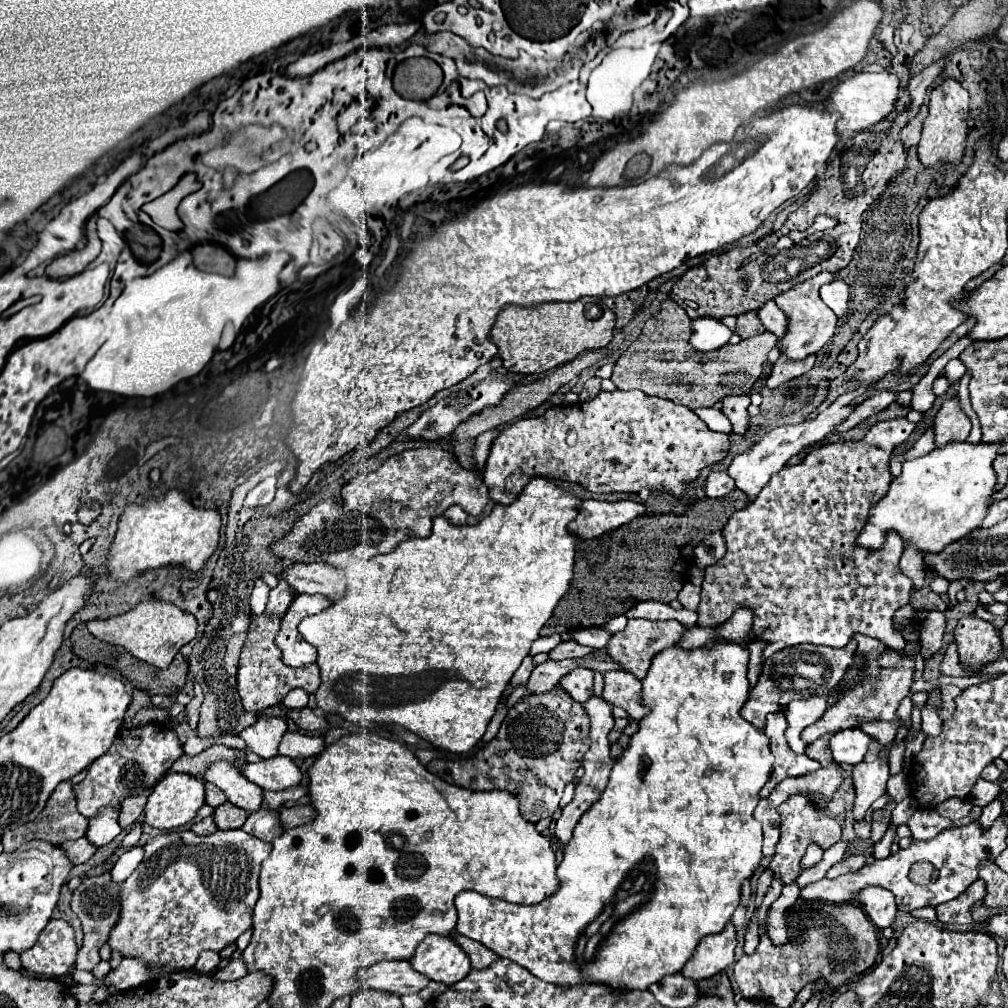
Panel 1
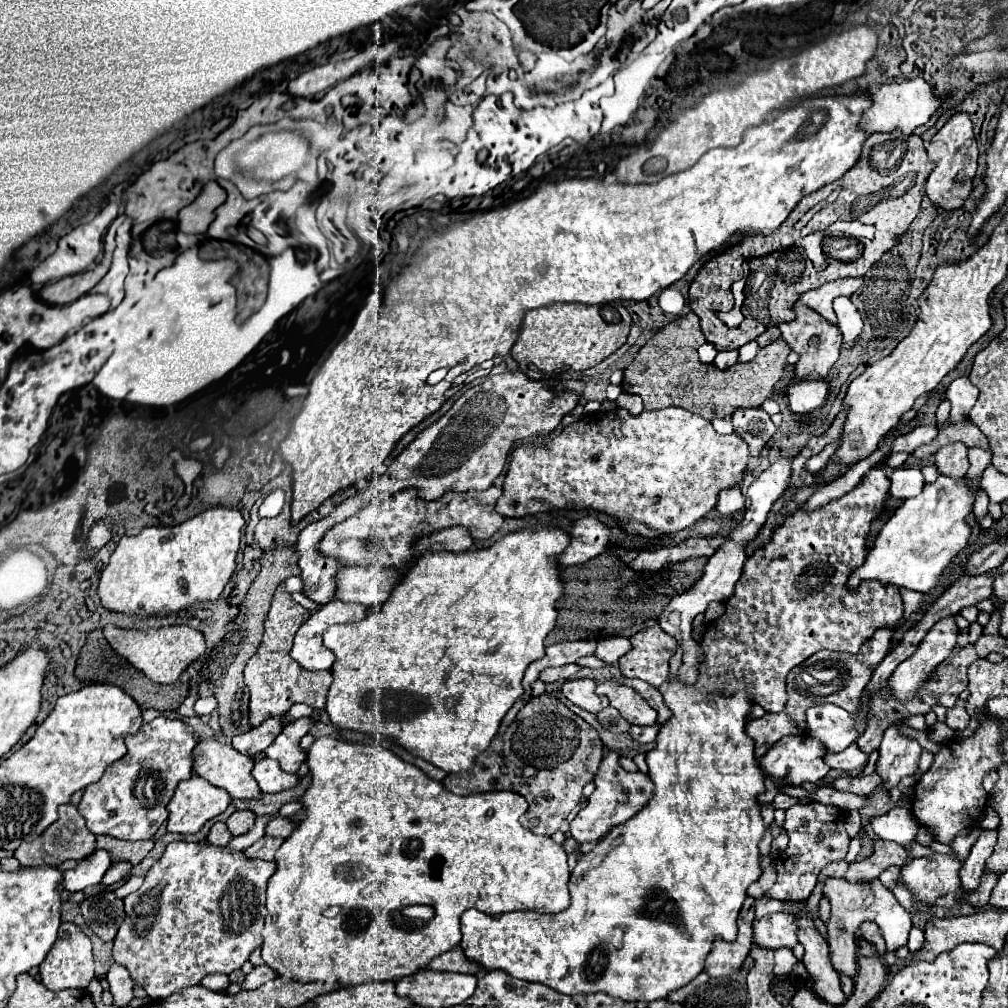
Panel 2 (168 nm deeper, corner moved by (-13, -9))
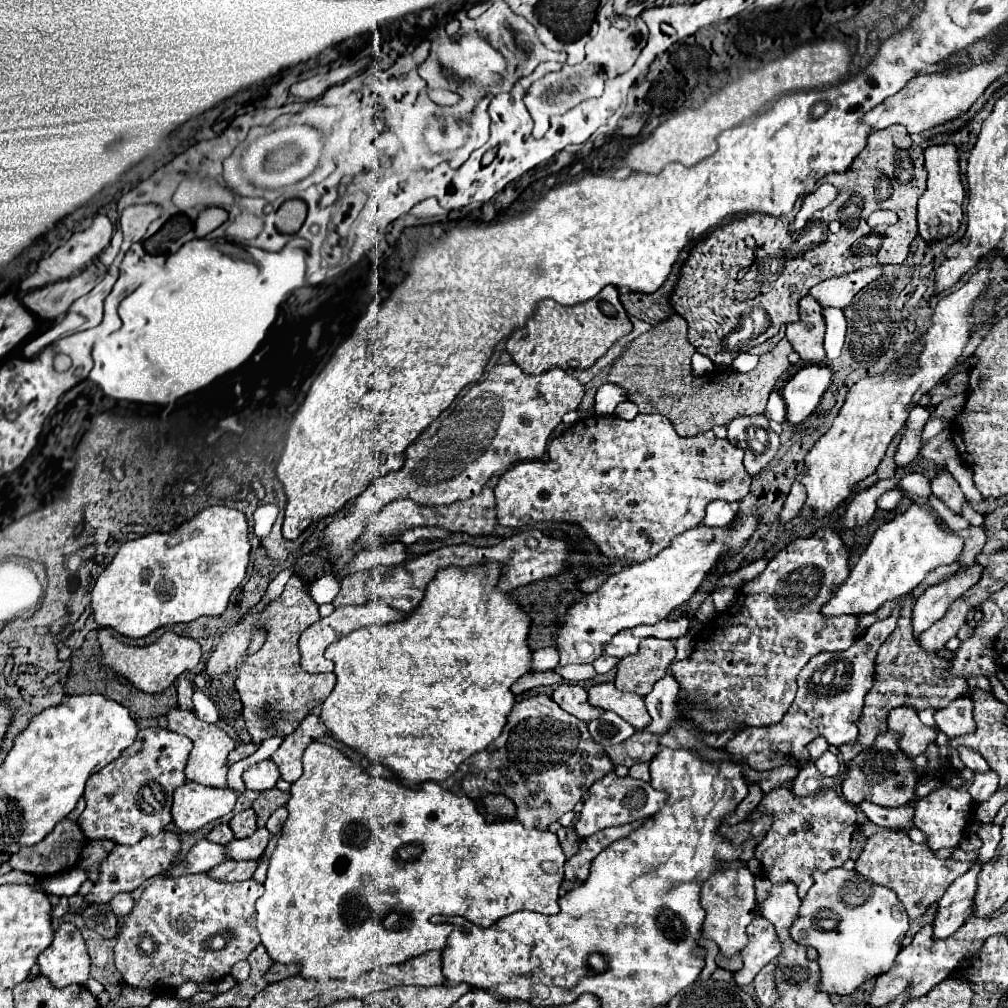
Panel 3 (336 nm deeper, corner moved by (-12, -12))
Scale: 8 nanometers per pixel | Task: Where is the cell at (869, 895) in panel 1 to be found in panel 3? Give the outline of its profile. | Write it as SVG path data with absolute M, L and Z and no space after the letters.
M815 870L813 878L815 884L803 898L799 916L791 924L791 940L813 946L819 952L817 964L821 980L817 990L849 996L857 992L863 982L885 974L893 966L909 928L909 918L893 890L865 882L855 870Z

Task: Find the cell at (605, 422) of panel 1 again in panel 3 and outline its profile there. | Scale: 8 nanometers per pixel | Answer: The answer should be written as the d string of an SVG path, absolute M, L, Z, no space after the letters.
M637 414L631 422L621 420L617 416L589 416L585 420L577 420L567 432L563 432L561 436L552 439L547 448L549 460L529 460L529 462L519 462L515 464L511 470L507 470L497 486L495 486L495 498L497 498L497 522L501 526L511 526L511 528L519 528L519 526L527 526L527 524L535 524L535 522L569 522L569 524L577 524L585 530L587 538L599 548L599 552L603 556L607 556L611 562L627 562L627 564L637 564L637 562L645 562L653 556L657 556L661 550L665 550L671 540L679 534L683 534L689 528L695 528L703 522L705 518L705 506L713 500L725 500L725 502L739 502L747 496L749 492L749 484L751 484L751 476L747 474L745 466L743 466L743 450L733 446L727 438L721 440L717 438L711 430L705 434L697 434L693 438L681 438L675 430L673 424L665 418L661 418L661 414Z

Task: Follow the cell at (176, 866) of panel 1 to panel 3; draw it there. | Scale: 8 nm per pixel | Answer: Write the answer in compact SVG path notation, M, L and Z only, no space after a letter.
M187 874L181 878L157 876L143 890L143 896L131 910L123 932L117 936L115 966L123 974L125 984L135 988L165 986L177 988L183 982L219 982L231 972L231 966L245 960L261 942L255 926L255 902L263 894L263 886L253 878L247 882L213 882L207 874Z

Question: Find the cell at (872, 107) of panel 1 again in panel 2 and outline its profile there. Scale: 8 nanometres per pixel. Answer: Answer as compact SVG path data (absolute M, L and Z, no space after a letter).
M922 77L904 79L900 83L884 83L870 97L872 97L872 105L870 105L870 109L864 111L864 115L862 115L860 123L858 123L858 127L868 135L886 133L886 131L890 133L890 131L896 131L896 129L900 129L906 135L912 135L912 131L916 127L928 123L930 115L940 107L938 97L934 95L932 87Z

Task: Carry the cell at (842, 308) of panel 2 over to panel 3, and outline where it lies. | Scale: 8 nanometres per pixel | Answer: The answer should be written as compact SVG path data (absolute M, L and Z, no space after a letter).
M825 308L823 316L825 316L825 324L827 324L825 340L823 340L825 356L827 356L827 360L835 360L845 346L847 322L845 322L845 316L839 308Z

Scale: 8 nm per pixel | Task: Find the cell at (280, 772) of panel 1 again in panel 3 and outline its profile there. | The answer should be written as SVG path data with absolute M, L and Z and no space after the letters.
M263 760L263 762L257 762L253 766L249 766L245 772L243 772L243 782L249 790L257 790L257 792L263 792L263 790L271 790L277 780L279 780L279 768L273 760Z

